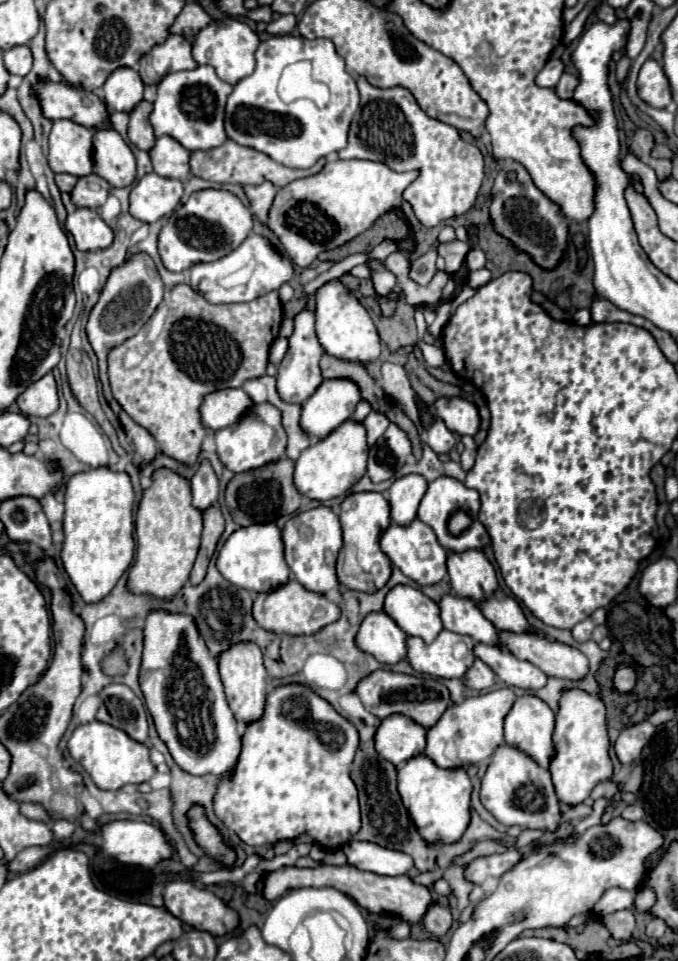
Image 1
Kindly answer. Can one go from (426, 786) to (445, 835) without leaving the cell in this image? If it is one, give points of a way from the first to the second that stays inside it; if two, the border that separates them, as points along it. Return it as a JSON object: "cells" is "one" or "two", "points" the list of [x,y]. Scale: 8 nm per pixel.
{"cells":"one","points":[[446,819]]}

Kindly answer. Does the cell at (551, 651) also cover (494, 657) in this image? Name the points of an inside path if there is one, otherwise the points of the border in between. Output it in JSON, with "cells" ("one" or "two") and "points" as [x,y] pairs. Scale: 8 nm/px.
{"cells":"two","points":[[503,648],[512,652],[516,658],[531,662],[549,677]]}

